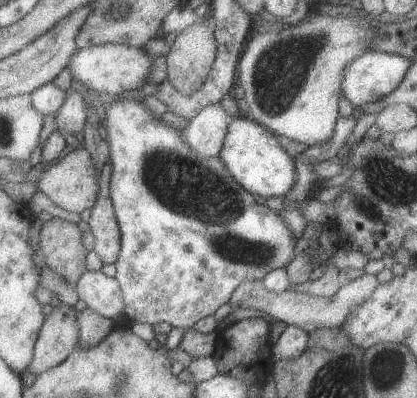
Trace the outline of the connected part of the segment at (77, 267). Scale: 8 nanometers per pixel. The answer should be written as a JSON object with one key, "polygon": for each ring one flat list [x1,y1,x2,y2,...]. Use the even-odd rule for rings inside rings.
{"polygon":[[57,217,44,222,41,248,47,254,48,267,77,288,82,275,89,271,89,248,85,243,85,226]]}

